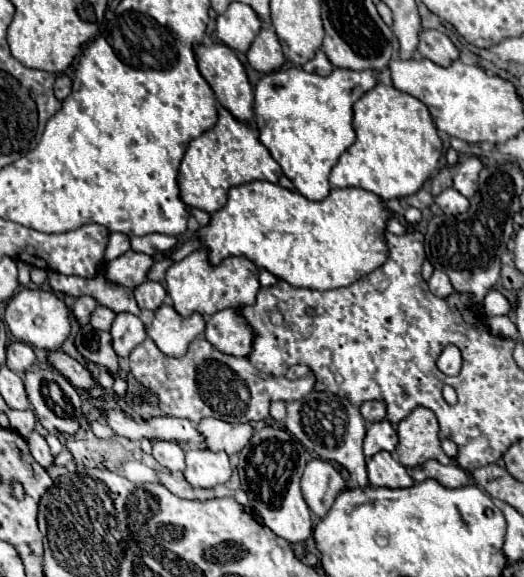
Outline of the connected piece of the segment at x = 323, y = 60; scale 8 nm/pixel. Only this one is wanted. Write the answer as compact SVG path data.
M319 50L317 56L313 60L309 60L305 66L303 66L305 72L311 72L311 74L319 74L319 76L329 76L333 72L333 64L327 60L327 56Z

